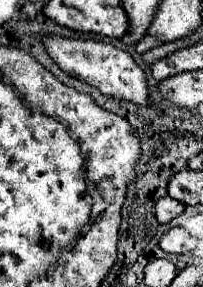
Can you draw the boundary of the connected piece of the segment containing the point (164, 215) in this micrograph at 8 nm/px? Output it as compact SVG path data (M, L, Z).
M165 195L163 199L159 199L159 203L157 203L157 207L155 207L155 211L157 211L157 221L159 221L159 223L169 223L169 221L175 219L177 215L181 215L183 209L185 209L183 203L179 203L179 201L175 201L173 197Z

